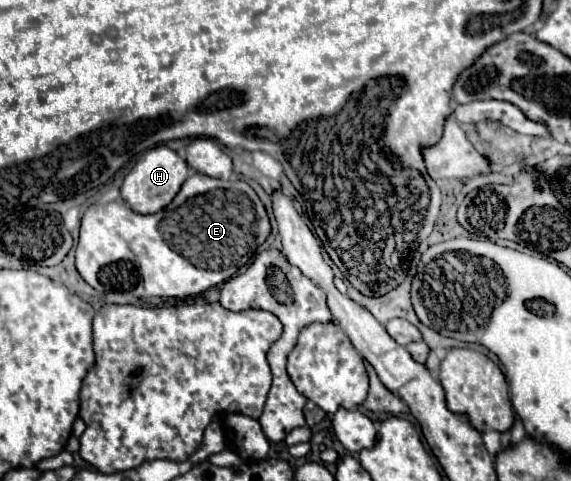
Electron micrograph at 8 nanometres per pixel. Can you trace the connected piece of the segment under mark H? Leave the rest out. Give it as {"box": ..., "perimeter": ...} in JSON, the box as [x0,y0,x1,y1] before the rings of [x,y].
{"box":[121,145,189,215],"perimeter":[[[159,145],[159,147],[153,147],[143,153],[143,157],[137,161],[137,165],[131,169],[131,173],[125,177],[125,181],[121,185],[121,195],[123,195],[125,203],[131,209],[135,209],[137,213],[143,213],[143,215],[157,213],[159,209],[163,209],[171,203],[171,199],[181,189],[187,175],[189,175],[189,165],[185,163],[185,159],[181,159],[173,149]]]}

